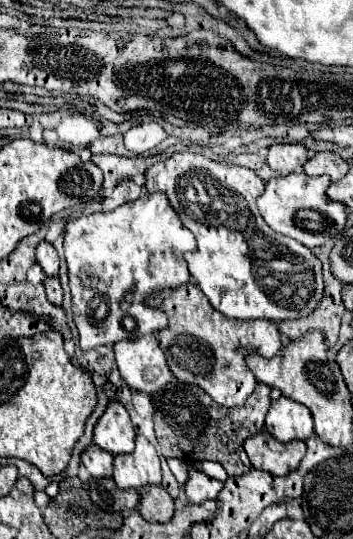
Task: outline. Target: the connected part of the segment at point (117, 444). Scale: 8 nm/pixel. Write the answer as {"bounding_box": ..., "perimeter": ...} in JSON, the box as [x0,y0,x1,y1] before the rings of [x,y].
{"bounding_box":[93,401,135,455],"perimeter":[[[111,401],[93,431],[93,443],[111,455],[125,455],[133,451],[135,429],[127,409],[119,401]]]}

